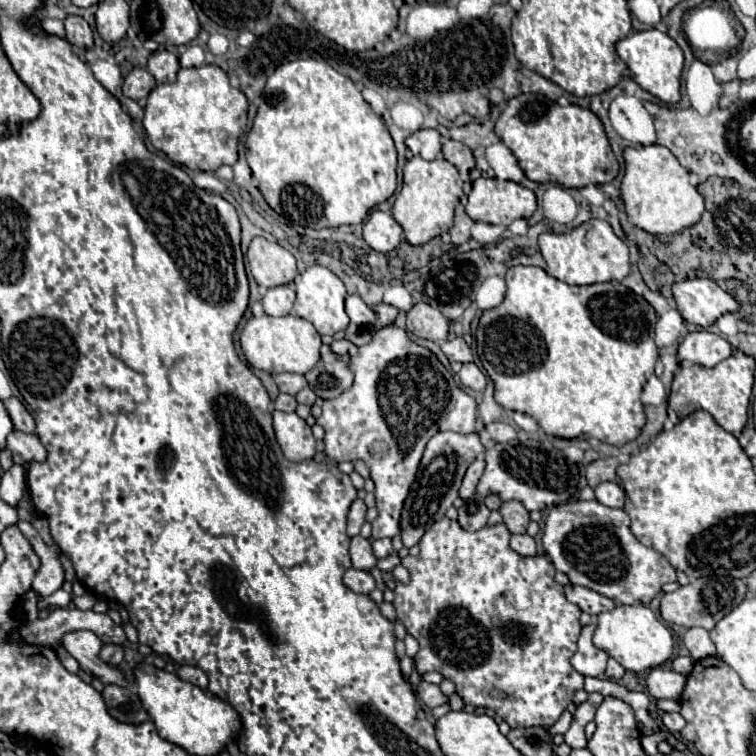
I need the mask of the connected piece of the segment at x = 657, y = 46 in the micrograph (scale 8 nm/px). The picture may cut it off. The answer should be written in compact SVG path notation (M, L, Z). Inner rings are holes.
M659 30L633 32L631 36L617 42L617 54L627 64L631 78L649 94L657 96L665 104L677 104L681 100L681 70L683 52L673 38Z

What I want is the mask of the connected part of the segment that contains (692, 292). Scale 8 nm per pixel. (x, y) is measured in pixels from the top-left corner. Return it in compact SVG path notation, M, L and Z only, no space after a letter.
M693 278L673 284L673 296L683 320L709 328L721 314L735 312L737 300L709 278Z

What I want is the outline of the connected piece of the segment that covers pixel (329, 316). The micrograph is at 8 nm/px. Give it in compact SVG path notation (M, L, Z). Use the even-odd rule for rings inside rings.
M311 266L303 274L297 276L295 280L295 290L297 290L297 300L295 300L295 314L309 320L315 330L323 336L329 334L333 336L339 330L345 330L349 324L349 316L345 312L345 284L325 266Z

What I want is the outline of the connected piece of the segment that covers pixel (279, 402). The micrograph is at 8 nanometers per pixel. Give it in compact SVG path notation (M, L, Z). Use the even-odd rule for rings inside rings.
M279 394L277 400L273 402L273 408L275 408L275 410L283 410L283 412L295 412L295 408L297 408L297 400L295 400L295 396Z

